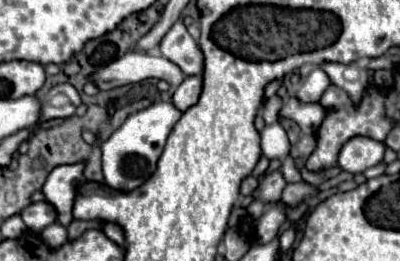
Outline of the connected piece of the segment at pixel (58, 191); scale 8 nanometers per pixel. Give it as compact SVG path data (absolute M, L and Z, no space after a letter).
M84 162L60 164L50 174L42 188L46 200L56 208L58 222L68 226L72 222L72 206L76 198L76 188L84 180Z

